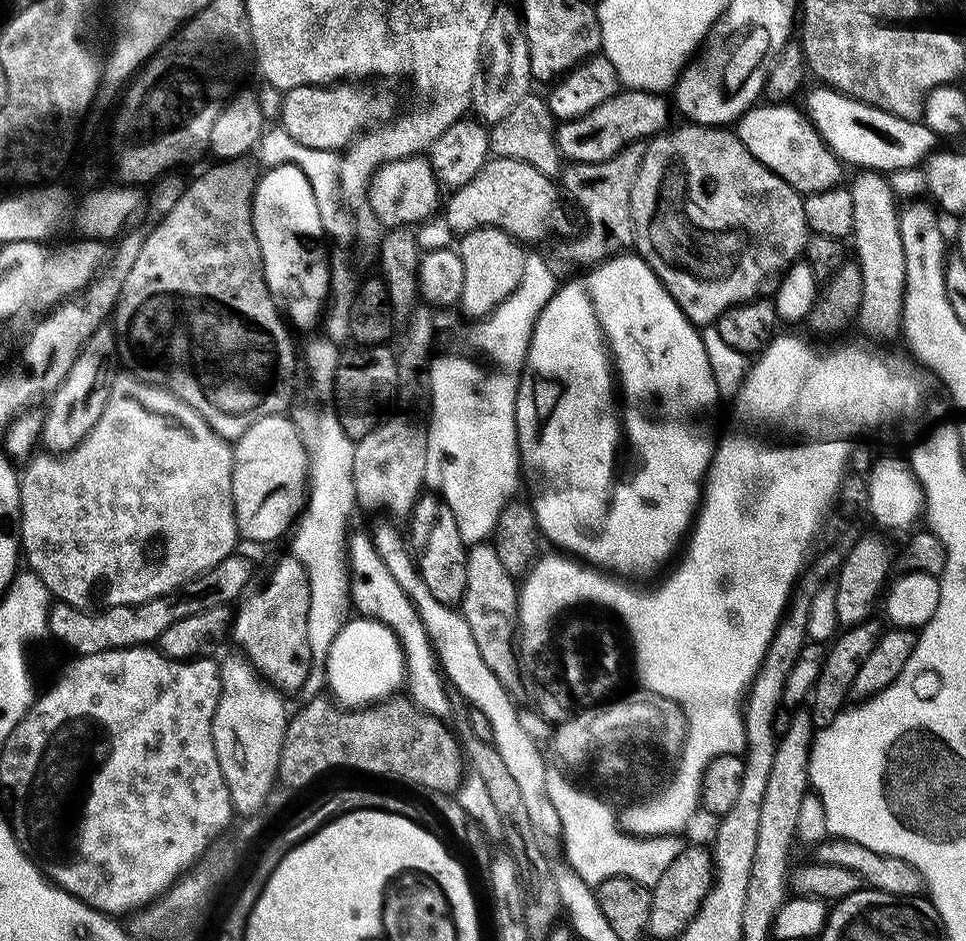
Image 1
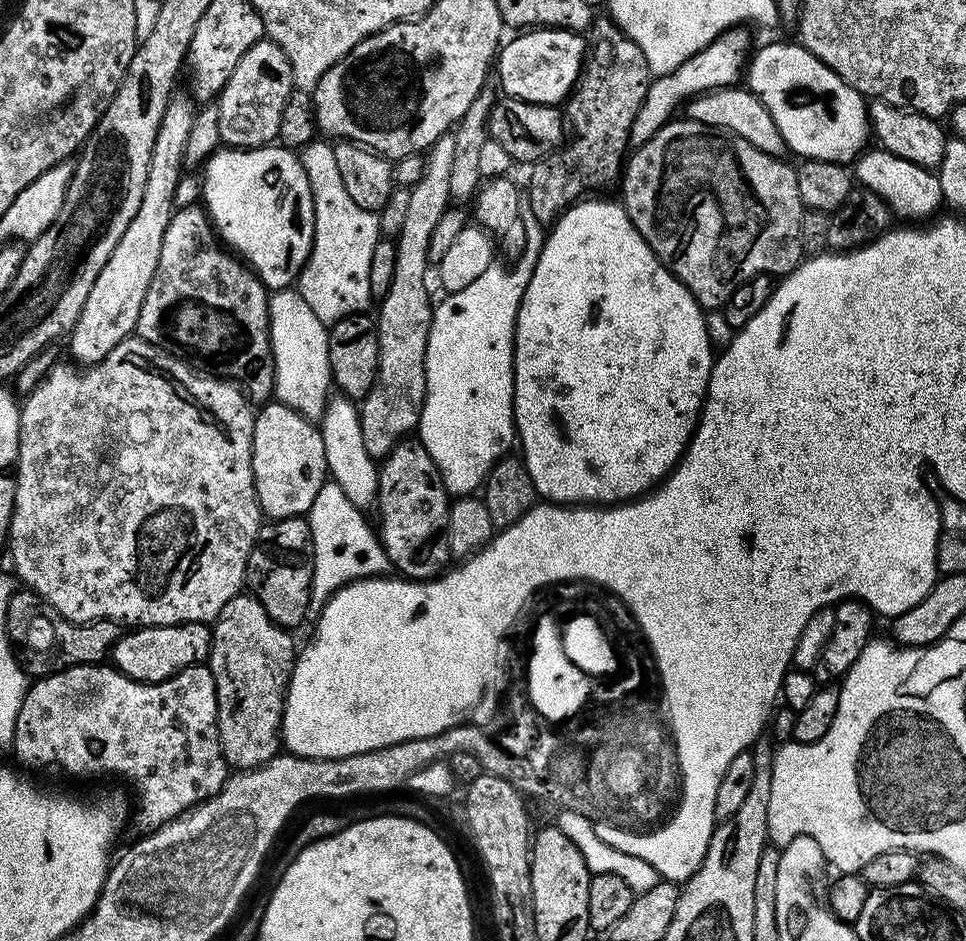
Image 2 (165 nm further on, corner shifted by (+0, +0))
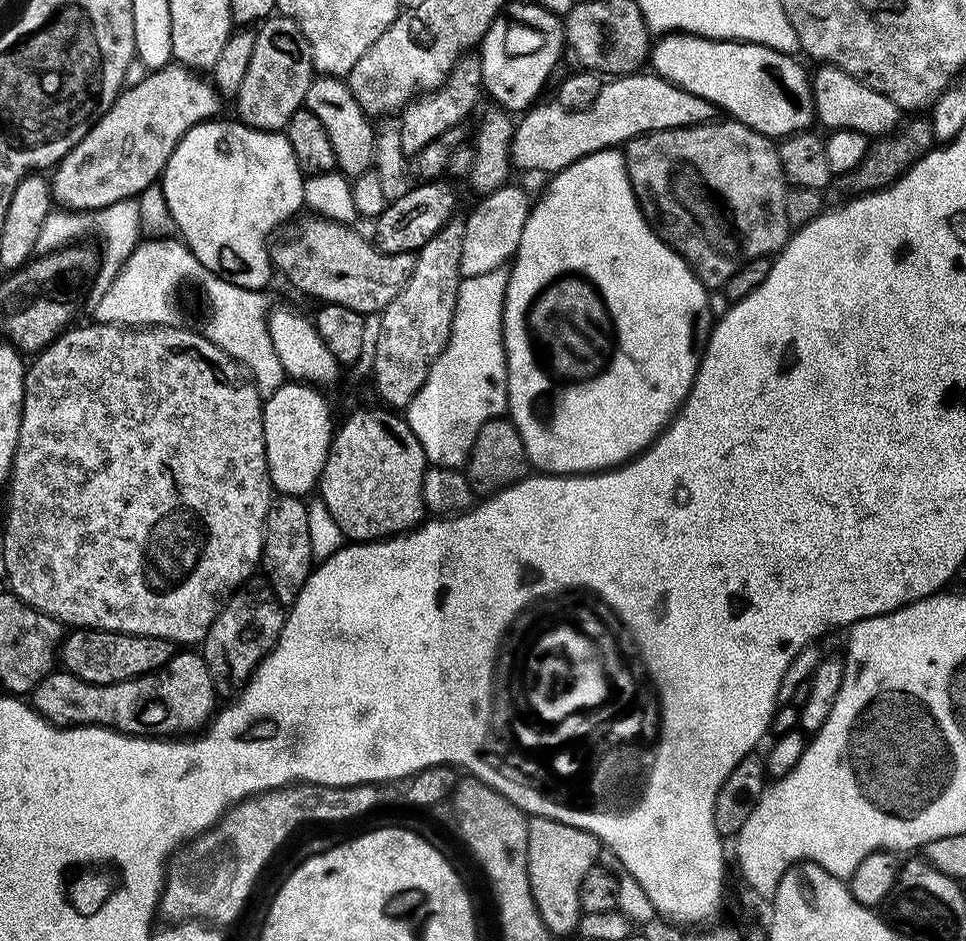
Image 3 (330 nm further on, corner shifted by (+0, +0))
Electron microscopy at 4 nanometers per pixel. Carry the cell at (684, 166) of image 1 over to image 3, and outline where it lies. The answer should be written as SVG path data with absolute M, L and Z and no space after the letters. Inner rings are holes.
M717 118L710 124L695 124L692 128L647 132L628 141L623 153L630 186L644 217L692 267L692 273L705 288L723 289L724 283L746 262L759 256L771 257L788 243L786 194L790 185L784 179L777 145L739 120Z

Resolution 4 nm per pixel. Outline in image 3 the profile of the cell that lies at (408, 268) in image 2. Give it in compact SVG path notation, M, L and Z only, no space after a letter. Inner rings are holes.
M465 54L457 60L452 73L444 79L439 88L433 88L417 95L404 105L398 116L398 127L405 154L418 154L434 138L438 138L448 128L461 127L464 119L472 112L472 107L480 100L484 88L484 75L479 55Z

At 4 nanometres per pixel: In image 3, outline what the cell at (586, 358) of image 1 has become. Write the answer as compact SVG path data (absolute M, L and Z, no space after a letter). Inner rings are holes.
M603 148L600 152L583 156L581 160L575 160L568 168L563 168L561 172L555 173L549 180L552 181L549 182L548 189L544 192L544 197L537 204L535 201L531 205L528 221L522 230L522 238L518 242L518 250L511 261L508 273L508 285L506 286L506 294L504 295L504 353L506 354L506 362L508 363L508 406L506 412L512 421L512 425L518 430L518 434L522 438L522 446L526 446L528 462L533 469L554 476L583 476L589 472L603 472L609 468L619 468L620 465L627 464L629 460L634 459L645 448L651 446L656 441L657 436L672 423L673 416L684 405L684 400L692 389L692 383L696 381L696 371L700 365L704 346L708 343L710 325L714 319L708 309L709 289L705 288L701 280L692 273L692 267L653 230L647 218L644 217L644 211L640 208L640 203L637 202L634 190L630 186L630 178L624 165L623 151L616 148Z

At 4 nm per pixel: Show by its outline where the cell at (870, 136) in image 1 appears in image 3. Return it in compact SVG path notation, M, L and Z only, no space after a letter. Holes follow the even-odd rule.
M664 34L657 40L660 41L657 44L655 41L650 48L651 71L690 94L698 94L698 98L706 98L723 111L725 108L731 119L769 138L792 136L813 127L812 82L795 55L761 44L746 44L743 40L707 40L705 36L687 34Z

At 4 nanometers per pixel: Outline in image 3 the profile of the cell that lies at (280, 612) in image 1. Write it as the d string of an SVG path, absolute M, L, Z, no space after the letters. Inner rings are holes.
M277 495L273 499L264 523L262 572L264 568L264 576L268 579L267 587L284 606L291 606L296 601L314 567L310 529L307 526L307 510L308 505L301 497Z

